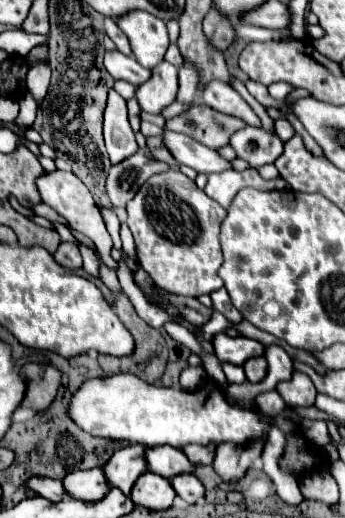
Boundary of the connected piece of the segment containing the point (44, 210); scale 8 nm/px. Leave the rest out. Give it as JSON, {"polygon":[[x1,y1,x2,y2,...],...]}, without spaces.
{"polygon":[[38,203,36,207,32,207,32,211,34,211,36,215,40,215,40,217,52,221,52,223,62,223,62,225,68,227,68,221,66,221,62,215,58,215,58,213,56,213,50,205,46,205,46,203]]}

